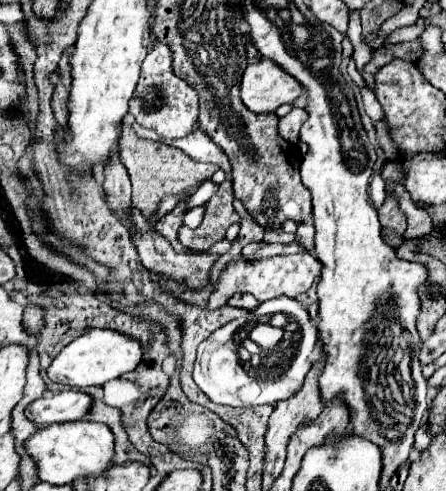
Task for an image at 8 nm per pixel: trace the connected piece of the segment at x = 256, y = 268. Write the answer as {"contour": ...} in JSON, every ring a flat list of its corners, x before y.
{"contour":[[305,252,305,254,291,254,291,256,271,256,271,258,257,258,257,260,249,260,245,256,237,256,235,260,227,262,225,268,221,270,219,282,215,286,215,290,211,292,209,298,209,308,219,308,223,304,227,304,229,296,233,296,235,292,249,292,253,294,259,302,265,302,269,298,277,298,281,294,287,296,299,296,301,292,307,292,313,282,321,276,323,272,323,264,319,264,317,256]]}

